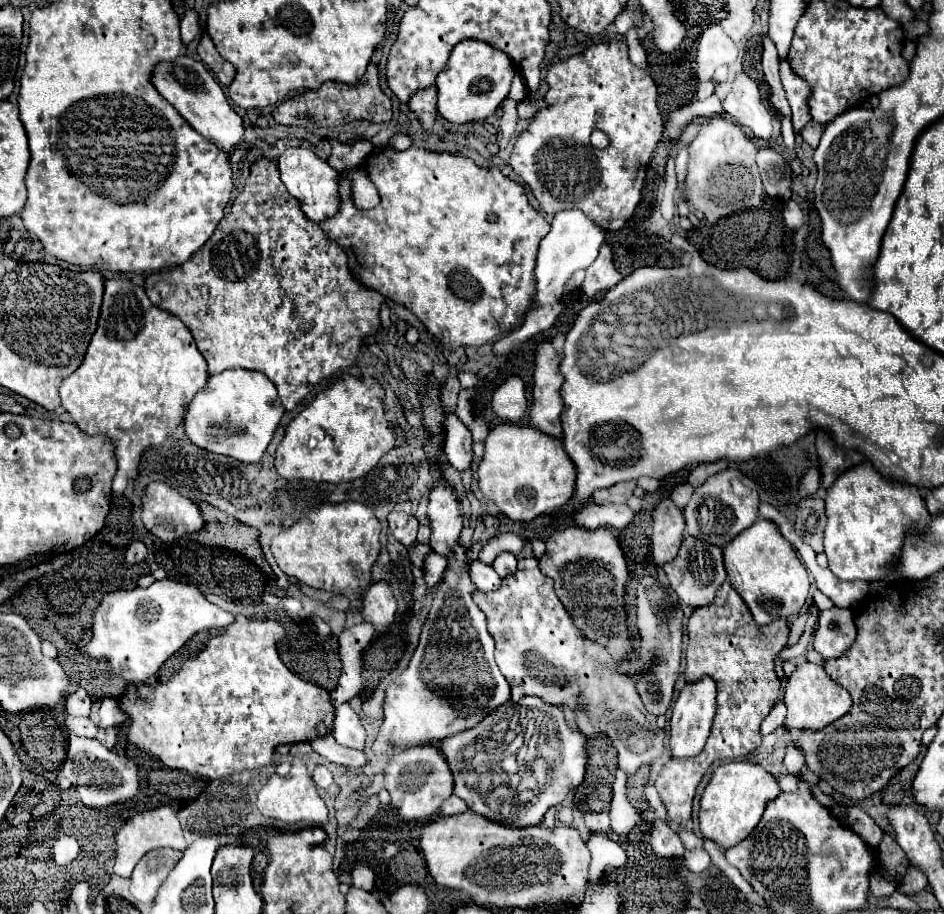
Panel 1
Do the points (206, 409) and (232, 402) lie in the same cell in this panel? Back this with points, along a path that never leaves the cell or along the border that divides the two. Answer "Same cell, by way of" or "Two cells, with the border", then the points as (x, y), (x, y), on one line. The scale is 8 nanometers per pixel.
Same cell, by way of (219, 402)

